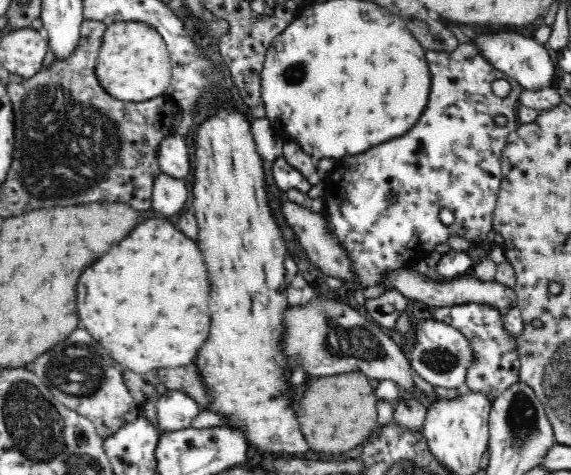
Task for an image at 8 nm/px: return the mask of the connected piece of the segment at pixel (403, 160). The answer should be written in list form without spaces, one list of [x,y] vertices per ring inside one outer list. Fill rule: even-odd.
[[[460,45],[458,49],[454,51],[428,51],[426,53],[428,57],[427,61],[430,63],[431,78],[431,90],[429,93],[429,100],[426,104],[425,110],[420,116],[420,121],[416,125],[412,126],[412,129],[408,130],[406,135],[398,137],[398,139],[392,139],[392,141],[386,141],[382,145],[376,145],[372,149],[368,149],[365,153],[360,153],[352,156],[345,156],[337,161],[332,174],[324,178],[325,194],[322,197],[324,208],[330,215],[331,225],[333,226],[333,233],[340,244],[340,248],[344,249],[344,253],[347,254],[350,264],[352,264],[352,272],[355,275],[355,282],[358,286],[366,289],[372,286],[378,286],[386,279],[386,274],[392,270],[401,268],[402,265],[409,265],[415,259],[424,259],[438,243],[444,243],[450,237],[450,235],[459,235],[466,241],[484,241],[486,234],[490,233],[493,229],[494,209],[497,204],[497,198],[501,187],[503,176],[501,175],[501,154],[504,147],[507,145],[507,137],[509,133],[512,133],[520,124],[517,119],[516,110],[521,104],[519,97],[522,91],[522,86],[513,78],[506,75],[504,72],[493,68],[492,65],[484,61],[484,57],[480,56],[478,50],[472,47],[472,45]],[[496,79],[506,79],[511,85],[511,91],[507,97],[498,97],[492,92],[490,85],[492,81]],[[497,116],[504,116],[506,123],[504,125],[498,125],[496,120]],[[440,209],[450,209],[454,214],[454,222],[449,226],[440,222],[438,213]]]

